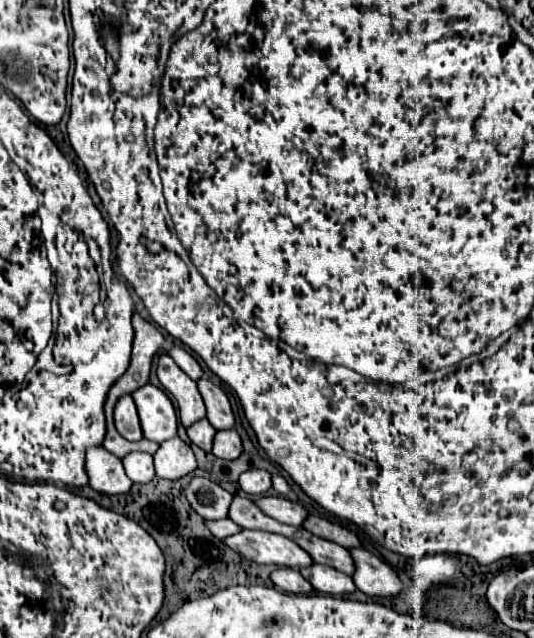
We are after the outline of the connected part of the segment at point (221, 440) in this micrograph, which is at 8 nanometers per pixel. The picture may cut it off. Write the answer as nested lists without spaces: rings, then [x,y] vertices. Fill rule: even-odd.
[[[217,430],[215,438],[213,438],[213,454],[217,458],[225,458],[225,460],[235,460],[241,454],[241,440],[239,434],[235,430]]]

